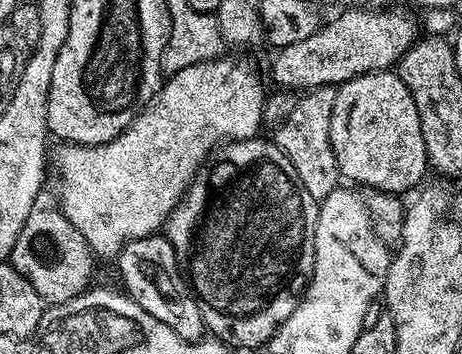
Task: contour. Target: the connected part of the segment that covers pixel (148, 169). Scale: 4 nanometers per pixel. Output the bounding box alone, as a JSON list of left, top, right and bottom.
[58,59,264,257]

